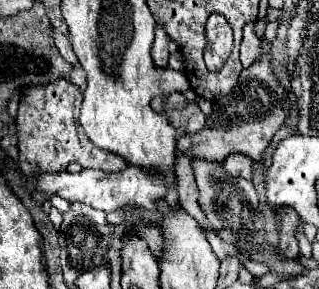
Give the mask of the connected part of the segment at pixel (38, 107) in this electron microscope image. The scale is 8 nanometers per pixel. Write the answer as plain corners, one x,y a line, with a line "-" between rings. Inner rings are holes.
70,80
54,82
54,86
34,86
24,90
16,116
16,134
18,166
26,176
40,172
62,172
70,162
78,162
82,168
96,168
104,172
120,172
126,168
126,160
122,156
94,146
86,138
84,130
80,130
80,104
82,92

